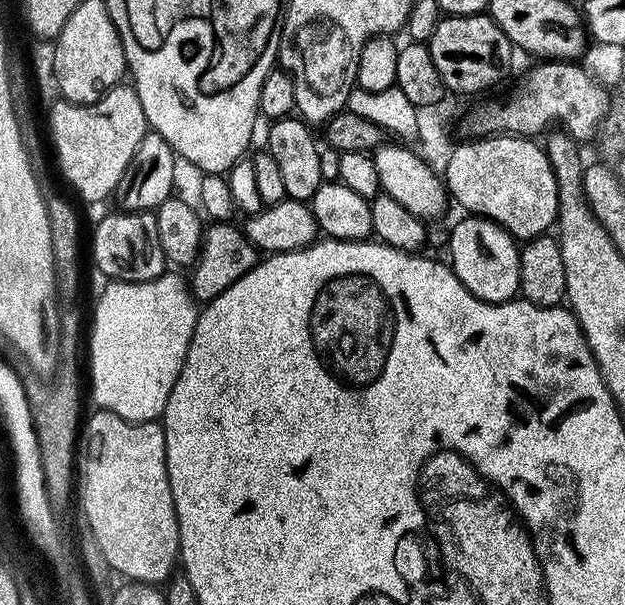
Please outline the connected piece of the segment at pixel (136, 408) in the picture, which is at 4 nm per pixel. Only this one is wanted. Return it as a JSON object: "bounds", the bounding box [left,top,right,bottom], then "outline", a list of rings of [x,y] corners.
{"bounds":[91,275,196,422],"outline":[[[171,275],[140,284],[108,283],[95,304],[91,392],[100,409],[132,422],[155,422],[162,417],[193,338],[196,301],[188,285]]]}

